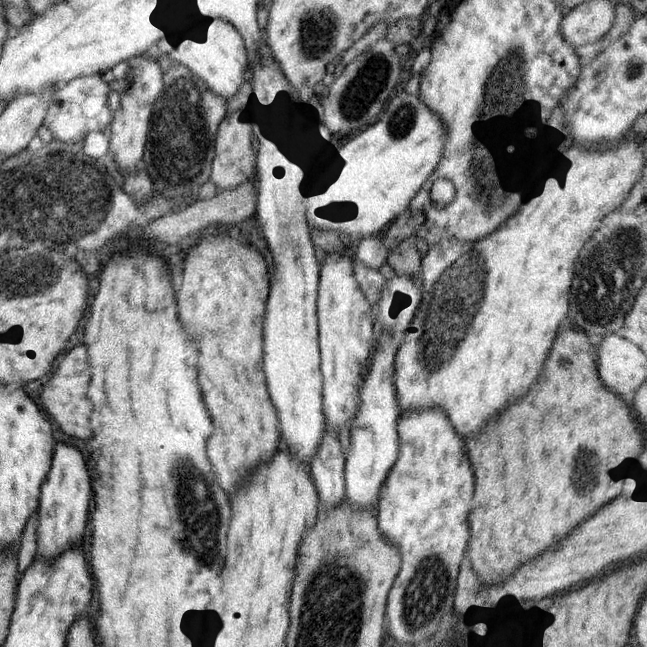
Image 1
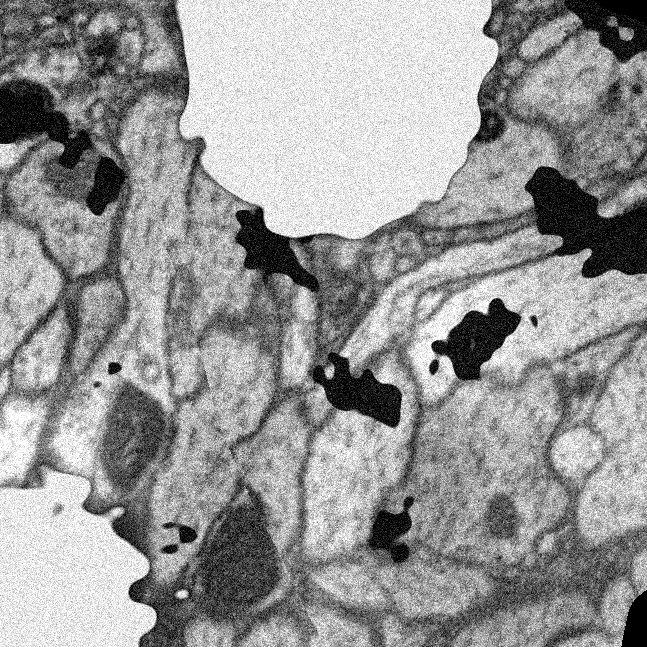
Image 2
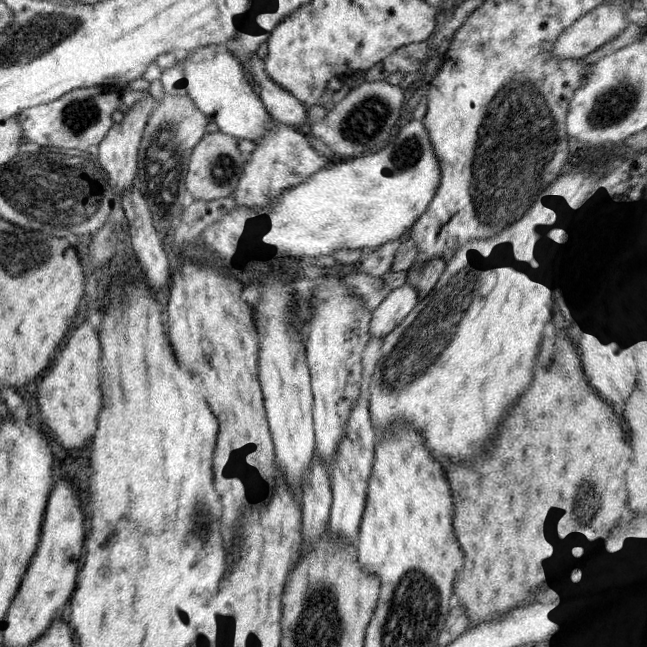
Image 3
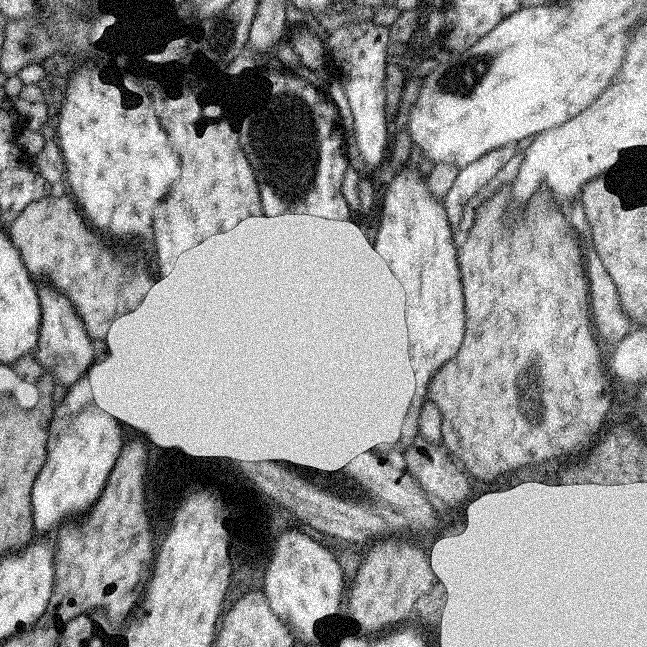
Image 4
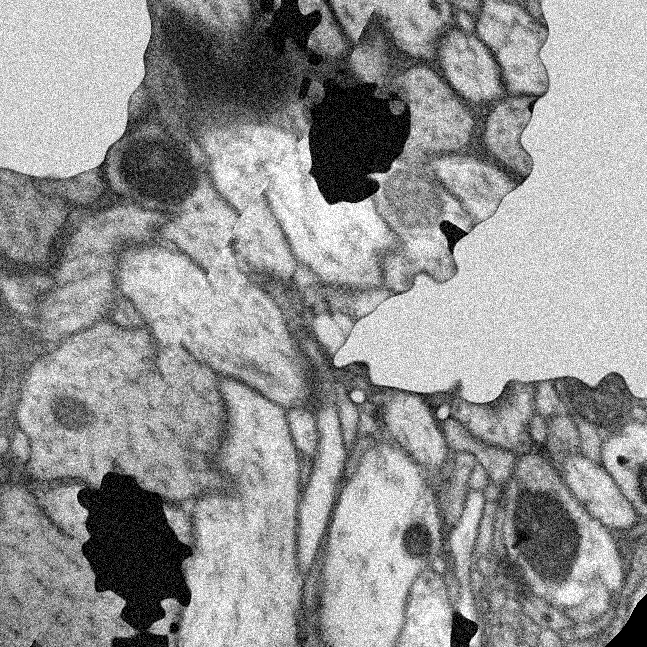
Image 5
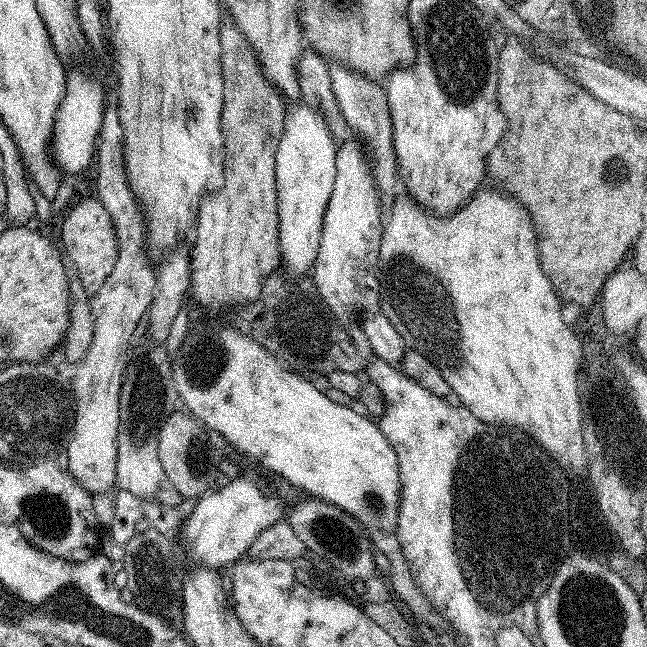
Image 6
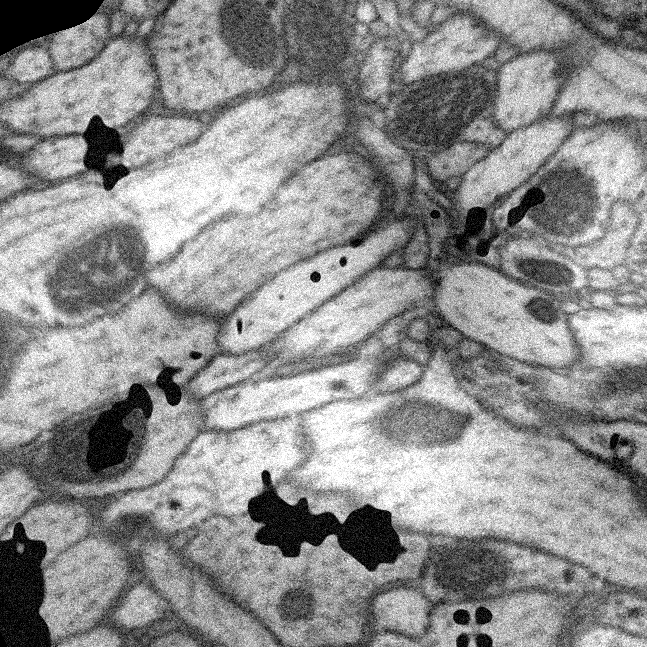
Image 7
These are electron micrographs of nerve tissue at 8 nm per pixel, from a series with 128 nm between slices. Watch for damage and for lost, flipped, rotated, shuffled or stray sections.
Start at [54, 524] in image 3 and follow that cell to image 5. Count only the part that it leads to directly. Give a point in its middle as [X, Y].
[471, 68]

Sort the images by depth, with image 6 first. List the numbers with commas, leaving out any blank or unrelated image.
6, 3, 1, 7, 2, 5, 4

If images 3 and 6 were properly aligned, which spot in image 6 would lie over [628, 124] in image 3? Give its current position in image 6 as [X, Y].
[608, 592]

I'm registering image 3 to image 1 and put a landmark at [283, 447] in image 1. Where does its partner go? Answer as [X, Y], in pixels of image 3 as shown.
[275, 431]

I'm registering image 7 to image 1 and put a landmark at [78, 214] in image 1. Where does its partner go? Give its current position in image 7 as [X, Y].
[313, 54]

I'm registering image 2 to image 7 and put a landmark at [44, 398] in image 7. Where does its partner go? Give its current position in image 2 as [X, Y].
[161, 575]

